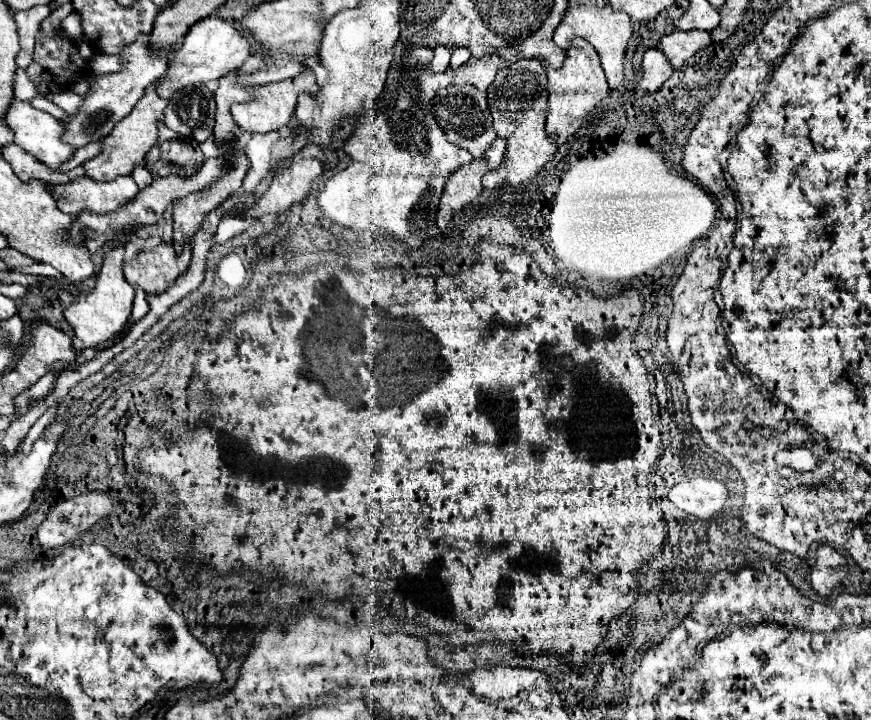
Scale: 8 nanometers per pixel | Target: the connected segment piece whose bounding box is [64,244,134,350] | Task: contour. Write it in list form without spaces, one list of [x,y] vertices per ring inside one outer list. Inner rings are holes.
[[[124,244],[116,246],[114,250],[110,250],[104,256],[104,264],[102,264],[102,270],[98,272],[94,290],[64,310],[64,316],[66,316],[68,324],[72,326],[76,340],[80,340],[80,344],[74,344],[76,350],[112,340],[114,336],[120,334],[120,330],[128,322],[130,310],[132,310],[132,300],[134,300],[134,288],[124,280],[122,260],[124,260]]]

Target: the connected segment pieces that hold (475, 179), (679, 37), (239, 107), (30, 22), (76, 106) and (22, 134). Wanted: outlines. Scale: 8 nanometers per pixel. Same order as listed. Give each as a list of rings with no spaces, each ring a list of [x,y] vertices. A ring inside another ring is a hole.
[[[494,146],[488,150],[484,160],[472,160],[472,164],[466,164],[464,168],[458,168],[456,172],[452,172],[452,176],[448,178],[448,184],[444,184],[444,192],[438,204],[436,224],[440,230],[444,230],[446,222],[452,218],[454,212],[462,210],[462,206],[470,204],[476,196],[480,196],[482,192],[480,178],[486,172],[498,168],[502,158],[504,158],[504,148],[496,150]]]
[[[690,30],[690,32],[672,32],[658,40],[656,48],[664,52],[672,68],[680,68],[690,56],[694,56],[698,50],[706,48],[710,44],[710,34],[702,30]]]
[[[304,66],[304,70],[290,78],[290,80],[282,80],[282,82],[274,82],[274,84],[264,84],[264,86],[254,86],[252,88],[252,100],[244,102],[244,104],[232,104],[230,112],[234,116],[234,122],[244,130],[244,132],[272,132],[272,130],[282,130],[296,108],[296,100],[302,92],[310,92],[310,94],[318,94],[318,84],[316,84],[316,76],[312,72],[310,66]]]
[[[36,6],[30,10],[16,12],[16,24],[18,24],[18,36],[20,36],[20,52],[16,54],[18,68],[26,68],[32,62],[36,32],[40,28],[40,22],[48,18],[50,12],[52,12],[50,6]]]
[[[62,90],[62,92],[56,92],[50,96],[50,100],[60,106],[62,110],[66,110],[68,114],[74,114],[76,110],[80,110],[80,104],[82,104],[82,98],[70,90]]]
[[[14,100],[6,112],[6,124],[14,132],[14,142],[24,148],[24,152],[32,154],[36,160],[48,164],[50,168],[58,168],[74,154],[74,148],[62,142],[62,124],[54,116],[30,106],[30,102]]]

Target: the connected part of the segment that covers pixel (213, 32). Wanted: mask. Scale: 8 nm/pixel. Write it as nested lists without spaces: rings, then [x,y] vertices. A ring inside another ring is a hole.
[[[218,16],[200,20],[190,28],[190,32],[184,38],[184,44],[180,48],[176,48],[174,56],[168,60],[168,72],[162,80],[156,82],[156,92],[160,92],[160,96],[164,96],[164,100],[166,100],[172,96],[174,90],[184,88],[188,84],[218,80],[226,74],[238,70],[250,54],[252,52],[250,52],[248,40],[230,22],[226,22]]]

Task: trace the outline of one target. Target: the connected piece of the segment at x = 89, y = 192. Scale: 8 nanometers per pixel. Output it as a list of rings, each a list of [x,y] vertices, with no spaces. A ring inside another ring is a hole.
[[[80,176],[80,180],[48,188],[52,188],[52,196],[56,196],[58,208],[72,216],[82,210],[110,214],[118,206],[132,200],[140,190],[132,176],[122,176],[112,182],[94,182],[86,176]]]

